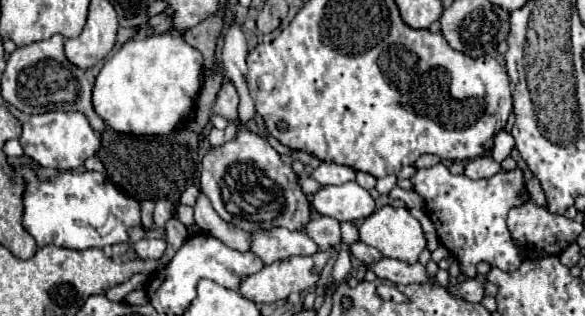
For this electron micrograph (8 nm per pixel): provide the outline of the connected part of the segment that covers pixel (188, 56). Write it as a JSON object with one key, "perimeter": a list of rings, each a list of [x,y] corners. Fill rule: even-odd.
{"perimeter":[[[151,34],[125,42],[99,70],[93,108],[105,124],[125,134],[169,134],[189,118],[203,82],[203,58],[181,34]]]}

